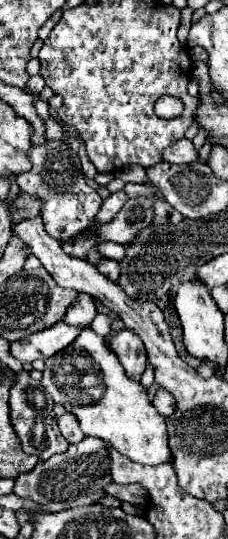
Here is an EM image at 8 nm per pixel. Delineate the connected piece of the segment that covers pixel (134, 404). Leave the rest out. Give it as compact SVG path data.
M90 327L64 351L46 359L42 385L54 403L64 405L68 413L76 415L84 435L112 443L134 463L160 465L172 461L164 417L150 403L146 389L126 377L116 355Z

